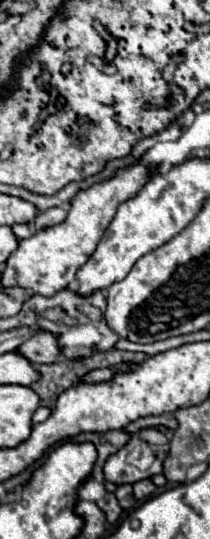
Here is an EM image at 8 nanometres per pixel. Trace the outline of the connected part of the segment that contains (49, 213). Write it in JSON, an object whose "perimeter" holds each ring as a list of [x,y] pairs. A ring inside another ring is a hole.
{"perimeter":[[[49,208],[49,210],[45,210],[45,212],[41,212],[41,214],[37,216],[35,228],[37,228],[37,230],[45,230],[45,228],[49,228],[49,226],[55,226],[55,224],[63,222],[65,216],[67,216],[67,210],[63,210],[63,208]]]}

